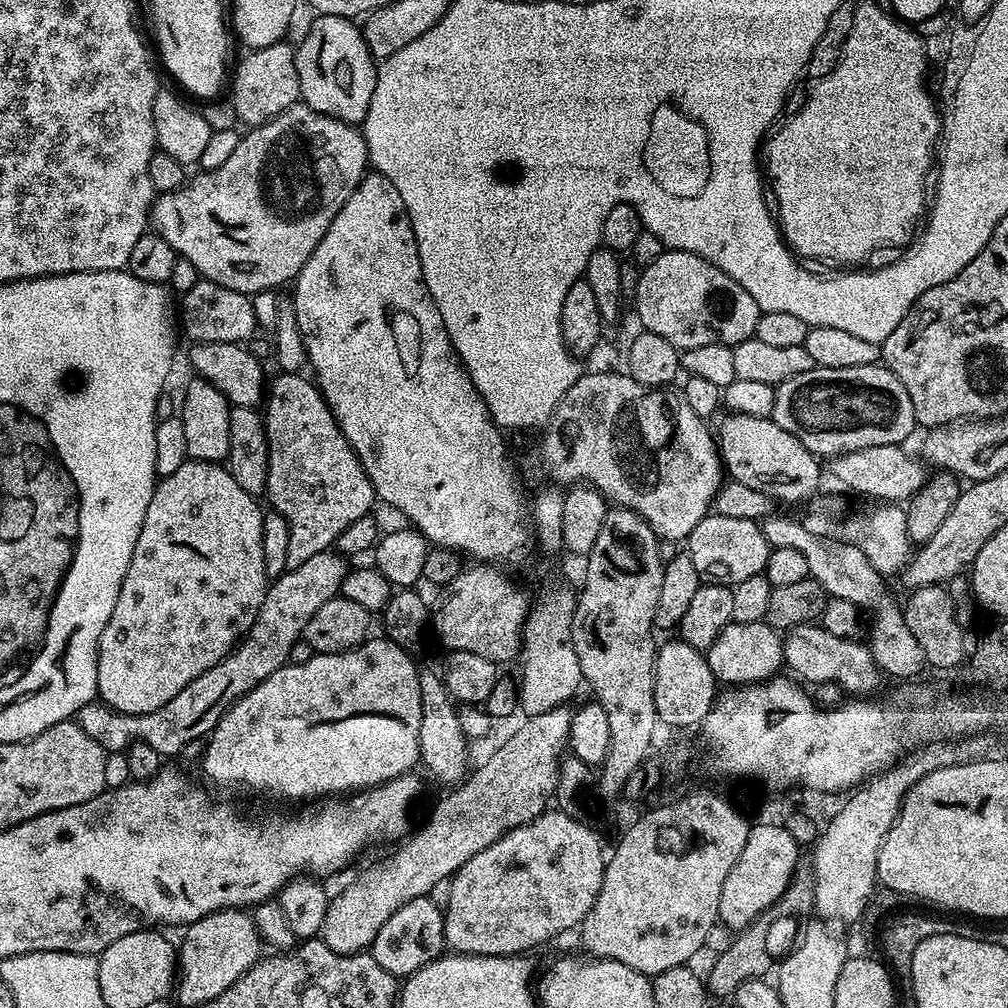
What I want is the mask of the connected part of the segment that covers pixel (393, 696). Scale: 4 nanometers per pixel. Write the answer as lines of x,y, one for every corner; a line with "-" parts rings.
369,638
364,643
359,644
356,648
351,648
345,652
339,652
338,654
312,654
309,655
309,660
304,660
301,664
295,664
295,662
289,662
280,668
274,674
270,674
270,678
266,678
266,682
258,682
258,686
254,686
254,690
250,690
242,698
238,698
225,712
220,715
220,720
214,726
214,730
209,732
206,737
206,743
203,745
204,757
200,760
200,768
204,771
204,776
213,784
216,788
245,788
246,791
252,792
265,792
268,796
277,796
280,800
304,800
300,802
316,802
321,798
340,798
345,794
355,794
358,792
367,792
369,788
376,788
379,784
385,784
390,782
394,778
399,776
409,775
413,771
412,767
417,767
420,759
420,727
422,726
422,694
420,693
420,687
418,686
418,678
420,673
418,671
418,664
412,661
413,657
409,653
405,652
403,648
399,648
393,640
387,638

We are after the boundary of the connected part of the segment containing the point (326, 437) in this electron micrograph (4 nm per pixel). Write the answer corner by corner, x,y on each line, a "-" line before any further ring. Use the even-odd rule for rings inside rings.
281,371
279,375
273,380
271,377
266,388
266,399
262,404
264,429
268,439
266,500
272,503
269,505
278,514
282,514
282,518
286,518
286,526
290,526
290,551
286,558
289,569
302,566
302,562
306,562
306,558
314,558
314,554
329,551
342,530
350,526
350,522
358,522
358,518
373,511
372,500
377,499
377,494
360,459
342,434
334,414
328,409
319,387
300,372

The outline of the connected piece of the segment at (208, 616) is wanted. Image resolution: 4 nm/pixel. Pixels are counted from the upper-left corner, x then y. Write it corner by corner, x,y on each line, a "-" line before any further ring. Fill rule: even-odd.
187,459
182,466
178,466
178,470
174,470
174,474
163,477
157,483
150,498
150,506
146,506
146,518
142,522
138,542
134,542
134,554
130,558
126,578
122,578
122,590
118,590
118,602
114,602
110,622
106,622
106,630
102,630
96,655
96,690
99,699
109,708
126,714
150,714
150,710
166,706
166,702
170,702
170,698
174,698
174,694
178,694
182,686
194,682
194,678
210,670
210,666
222,662
222,658
226,658
226,654
239,644
241,636
250,630
270,583
270,577
266,574
266,562
262,562
264,512
256,504
259,504
257,497
246,494
246,490
242,490
242,486
234,482
234,478
223,463
211,464
205,460

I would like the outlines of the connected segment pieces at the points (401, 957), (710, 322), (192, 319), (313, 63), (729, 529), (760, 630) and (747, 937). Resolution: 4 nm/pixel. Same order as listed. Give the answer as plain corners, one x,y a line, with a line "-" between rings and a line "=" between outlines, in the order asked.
423,896
406,902
406,906
394,910
394,914
386,918
386,926
378,930
378,938
374,938
370,951
374,962
378,962
382,970
397,978
407,978
435,960
445,948
444,913
441,905
436,905
432,898
=
664,250
658,258
643,265
634,298
639,327
658,334
658,338
666,338
666,342
681,350
711,344
735,346
753,339
761,314
758,302
734,278
689,252
=
200,279
188,292
183,293
178,304
178,320
189,341
198,344
244,344
257,335
254,306
245,293
226,290
218,282
=
317,15
315,19
304,41
295,45
300,100
315,112
359,125
366,118
366,110
370,110
377,61
372,59
363,31
353,21
341,16
322,15
=
715,514
704,516
702,522
694,526
686,547
686,555
690,562
694,562
694,570
698,570
700,577
714,584
729,586
742,582
742,578
761,575
770,551
763,527
757,521
=
764,620
726,625
722,634
718,634
718,638
714,638
714,642
706,649
706,655
710,670
724,686
758,684
762,680
771,680
785,667
781,633
=
804,866
797,867
796,874
789,882
788,889
782,894
782,898
778,898
778,902
767,908
753,924
747,924
745,928
739,929
733,935
736,937
725,946
724,953
713,962
708,976
706,972
706,987
713,997
735,997
738,986
742,986
742,982
759,980
767,977
768,971
769,973
773,971
774,960
772,964
772,952
768,949
768,939
771,938
776,923
786,919
787,916
800,916
803,912
811,913
816,907
815,888
816,882
812,879
811,871

